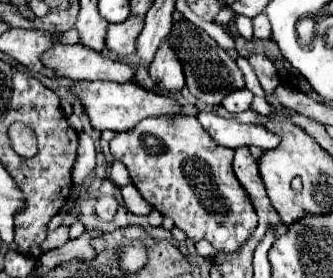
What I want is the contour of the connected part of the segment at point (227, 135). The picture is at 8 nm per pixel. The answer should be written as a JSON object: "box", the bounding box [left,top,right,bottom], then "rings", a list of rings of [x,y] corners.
{"box":[197,109,281,149],"rings":[[[203,109],[197,115],[197,119],[217,143],[223,143],[223,147],[229,147],[229,149],[237,149],[241,145],[257,145],[261,149],[275,149],[281,143],[281,137],[271,133],[265,125],[223,119],[213,109]]]}

